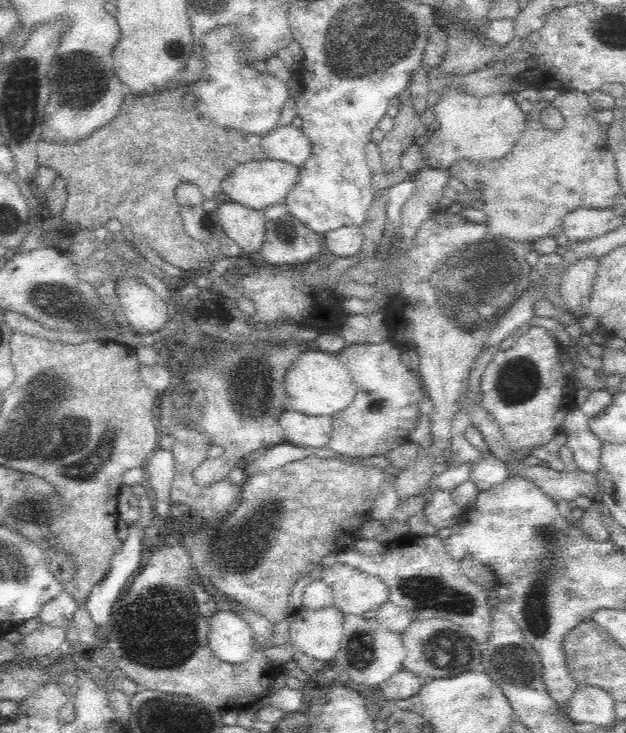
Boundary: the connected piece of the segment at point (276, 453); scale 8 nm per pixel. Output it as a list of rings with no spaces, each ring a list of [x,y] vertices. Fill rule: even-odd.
[[[286,441],[284,444],[268,447],[262,451],[262,455],[254,460],[247,459],[242,463],[248,477],[258,474],[258,471],[269,471],[278,468],[287,462],[308,456],[305,446],[294,446]]]

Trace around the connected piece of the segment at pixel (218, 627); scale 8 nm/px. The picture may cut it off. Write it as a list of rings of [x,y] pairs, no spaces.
[[[218,610],[209,619],[210,633],[208,634],[208,644],[214,655],[220,660],[240,665],[246,662],[253,652],[254,632],[241,616],[236,612],[224,612]]]

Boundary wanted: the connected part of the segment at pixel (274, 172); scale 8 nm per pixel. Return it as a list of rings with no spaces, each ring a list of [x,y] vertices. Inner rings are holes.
[[[265,159],[249,160],[237,164],[220,183],[220,197],[230,201],[242,203],[252,209],[263,209],[275,202],[284,201],[291,186],[298,178],[299,167],[290,163]]]

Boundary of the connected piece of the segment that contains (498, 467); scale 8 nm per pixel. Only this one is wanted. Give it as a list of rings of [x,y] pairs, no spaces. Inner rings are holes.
[[[482,454],[480,460],[473,465],[469,480],[482,492],[505,482],[508,471],[507,464],[496,455]]]

